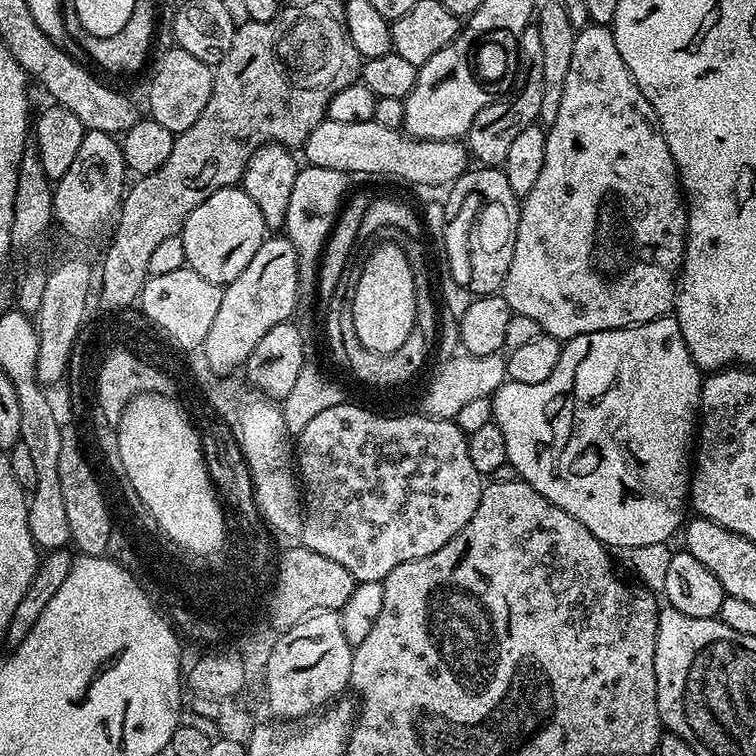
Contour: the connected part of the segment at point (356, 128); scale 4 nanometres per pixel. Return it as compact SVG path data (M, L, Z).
M325 118L306 138L303 152L308 159L305 161L314 168L329 168L349 174L377 172L380 176L397 176L408 184L451 186L470 167L469 149L460 140L417 140L380 126L374 119L334 122Z

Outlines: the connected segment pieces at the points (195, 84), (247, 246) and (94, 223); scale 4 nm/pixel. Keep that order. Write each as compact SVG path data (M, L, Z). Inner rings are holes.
M169 46L152 68L152 81L148 84L147 115L154 122L166 126L166 130L173 134L190 130L190 126L198 122L202 110L206 110L206 102L210 102L213 71L213 65L194 58L194 54L186 54L186 50Z
M233 186L210 194L210 198L194 206L178 234L182 238L182 246L186 246L187 267L202 274L202 278L210 278L210 282L223 286L234 282L234 278L238 278L238 274L242 274L242 270L250 266L250 258L258 254L258 246L262 246L266 238L266 225L262 210L258 210L254 198L250 198L250 194L246 194L243 187Z
M87 130L82 138L82 146L78 146L78 155L70 170L62 174L62 178L55 181L52 190L52 214L55 223L72 240L88 240L108 219L113 219L114 213L119 209L120 201L126 191L126 169L124 167L124 149L121 141L111 132L102 130Z

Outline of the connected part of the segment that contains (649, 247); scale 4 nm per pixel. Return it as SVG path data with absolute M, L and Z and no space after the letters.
M589 23L587 27L576 32L573 53L570 59L570 70L567 71L565 88L562 90L561 105L557 118L547 129L546 162L542 162L542 174L534 182L534 190L523 197L520 205L518 234L514 242L514 258L506 274L502 295L513 312L526 314L538 322L541 333L552 336L558 341L573 340L578 334L590 334L598 330L611 328L629 328L635 324L645 324L659 316L669 315L673 311L678 297L678 281L684 266L684 241L688 234L688 210L680 186L680 174L666 146L664 131L656 120L656 111L652 104L638 90L622 54L618 54L616 33L611 27L603 24Z

